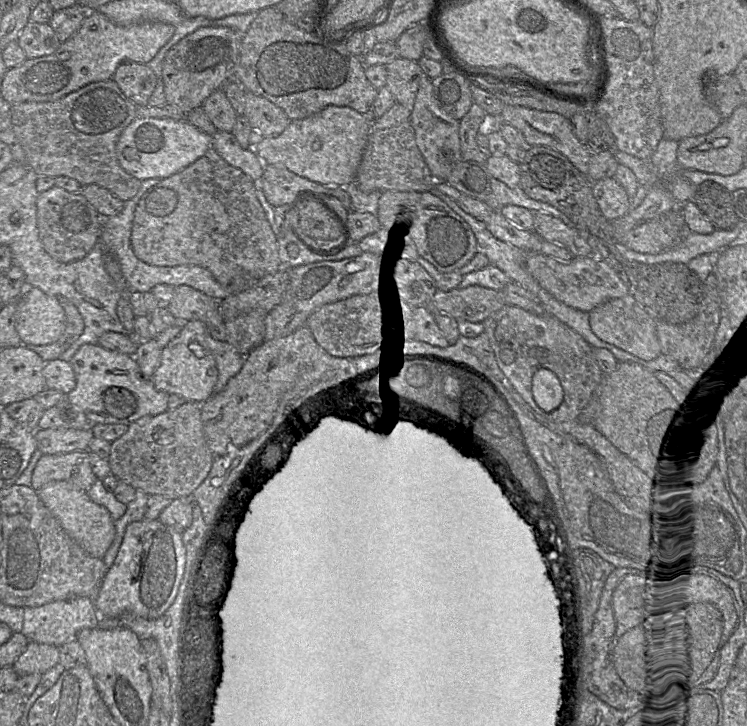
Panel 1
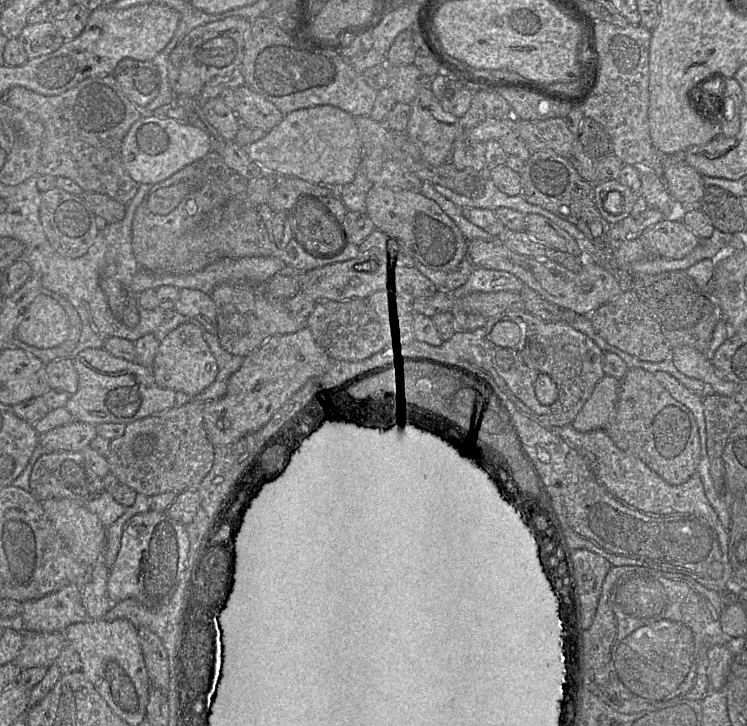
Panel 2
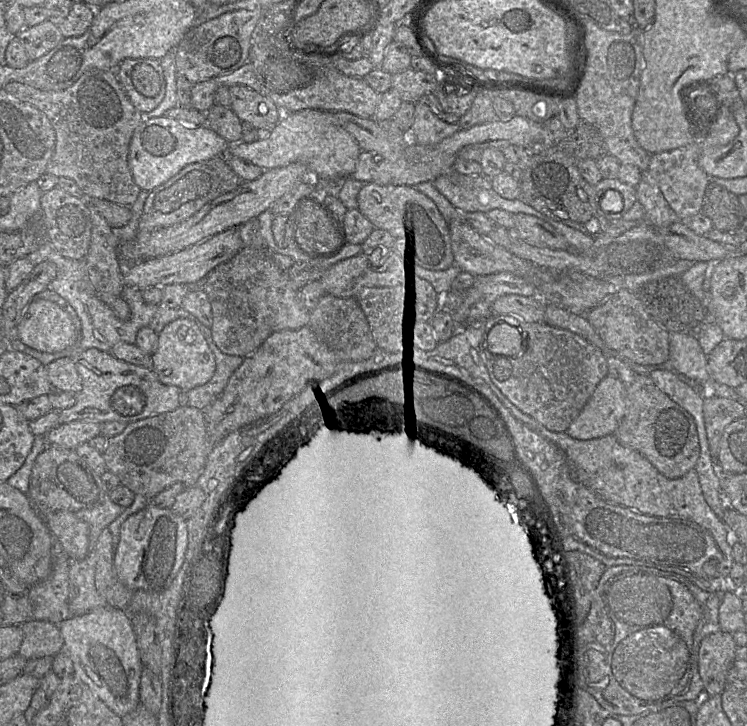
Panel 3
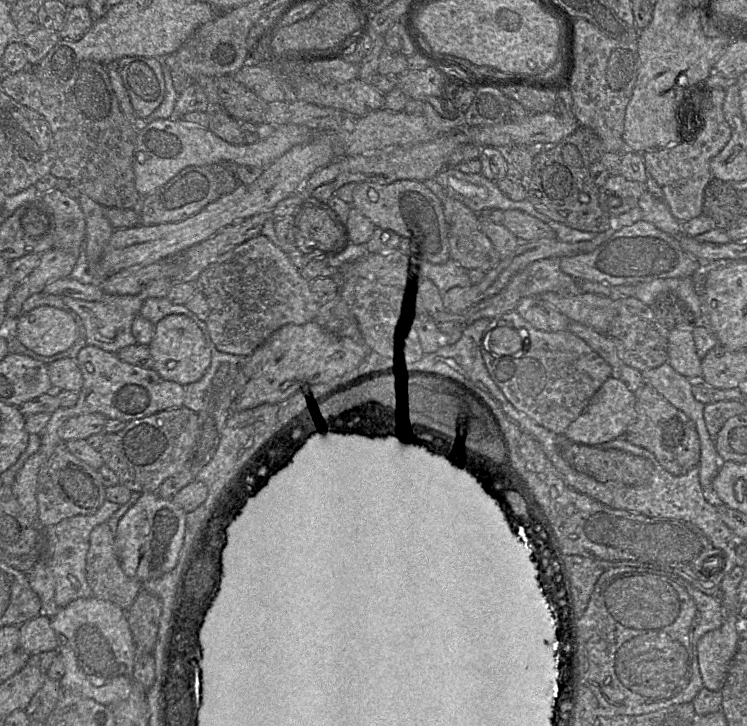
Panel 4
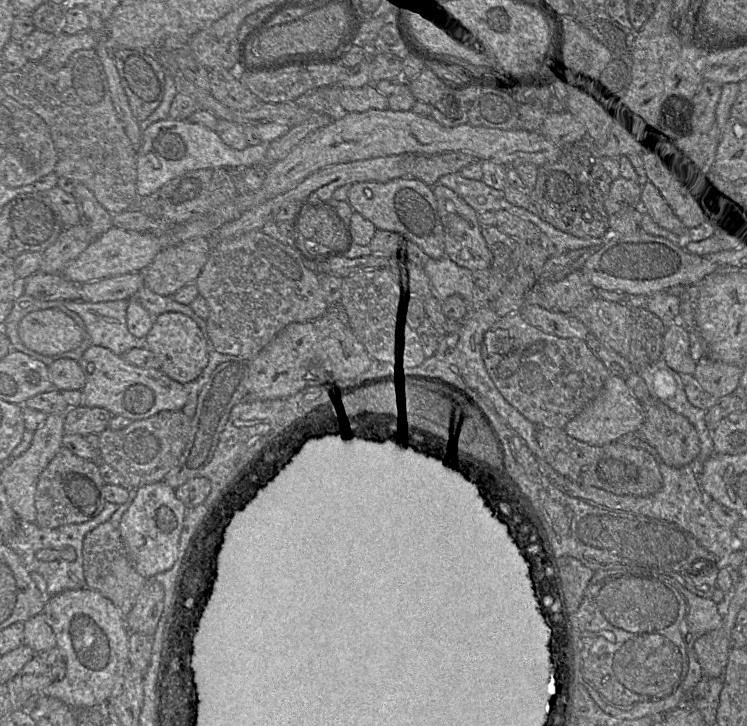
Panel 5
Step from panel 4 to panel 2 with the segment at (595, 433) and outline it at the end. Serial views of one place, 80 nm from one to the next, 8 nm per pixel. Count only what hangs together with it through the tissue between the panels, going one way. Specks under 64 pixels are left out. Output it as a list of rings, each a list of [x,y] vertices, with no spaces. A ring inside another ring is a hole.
[[[604,375],[596,384],[572,426],[580,432],[604,429],[615,410],[620,380]]]

